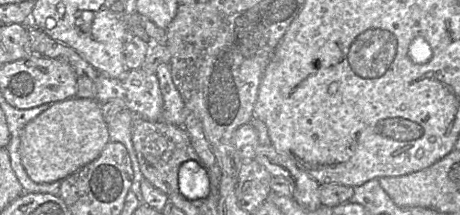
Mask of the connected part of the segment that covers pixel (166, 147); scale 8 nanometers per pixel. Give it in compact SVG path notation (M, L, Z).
M136 118L132 129L132 143L144 178L166 195L179 194L179 170L183 163L201 160L192 146L184 127L166 122L150 122Z

